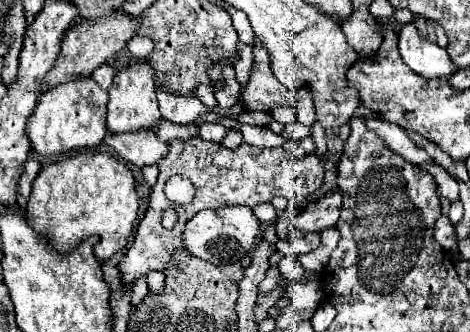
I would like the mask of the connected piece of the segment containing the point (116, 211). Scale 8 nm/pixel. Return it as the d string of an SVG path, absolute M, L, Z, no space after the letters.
M80 152L76 156L68 156L60 162L42 164L40 174L32 186L32 194L28 198L28 222L34 226L34 230L48 234L52 238L52 244L58 252L72 250L88 236L100 236L100 242L94 246L94 254L98 260L108 260L112 254L120 252L128 244L128 236L132 234L134 222L138 218L138 206L140 198L136 194L134 186L134 172L118 158L114 158L108 152Z

